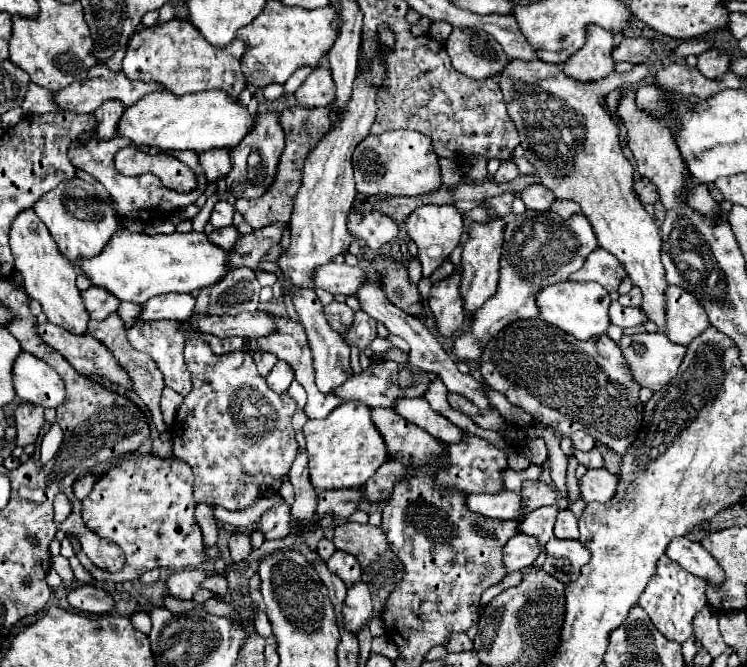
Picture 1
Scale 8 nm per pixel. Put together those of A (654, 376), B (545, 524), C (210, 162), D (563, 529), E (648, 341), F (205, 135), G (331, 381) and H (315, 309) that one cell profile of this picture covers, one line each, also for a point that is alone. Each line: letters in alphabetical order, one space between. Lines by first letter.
A E
B
C
D
F
G H

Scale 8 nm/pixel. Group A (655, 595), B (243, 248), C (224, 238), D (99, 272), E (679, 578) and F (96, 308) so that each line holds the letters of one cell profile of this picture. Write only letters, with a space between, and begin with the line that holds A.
A E
B
C
D
F

